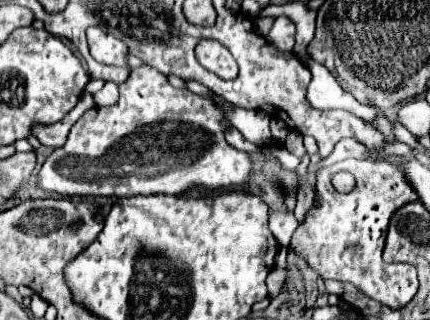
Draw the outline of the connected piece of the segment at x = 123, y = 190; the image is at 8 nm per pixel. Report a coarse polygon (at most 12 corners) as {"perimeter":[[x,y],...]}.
{"perimeter":[[131,69],[41,167],[65,197],[245,187],[211,97]]}

